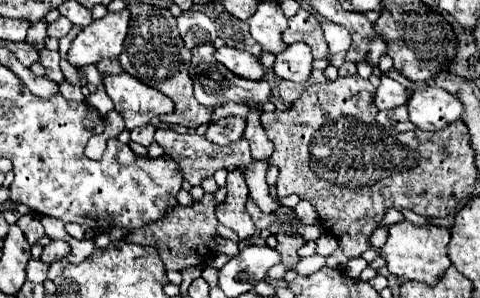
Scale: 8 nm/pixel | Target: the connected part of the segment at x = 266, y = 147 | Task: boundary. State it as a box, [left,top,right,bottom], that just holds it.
[244,101,274,161]

